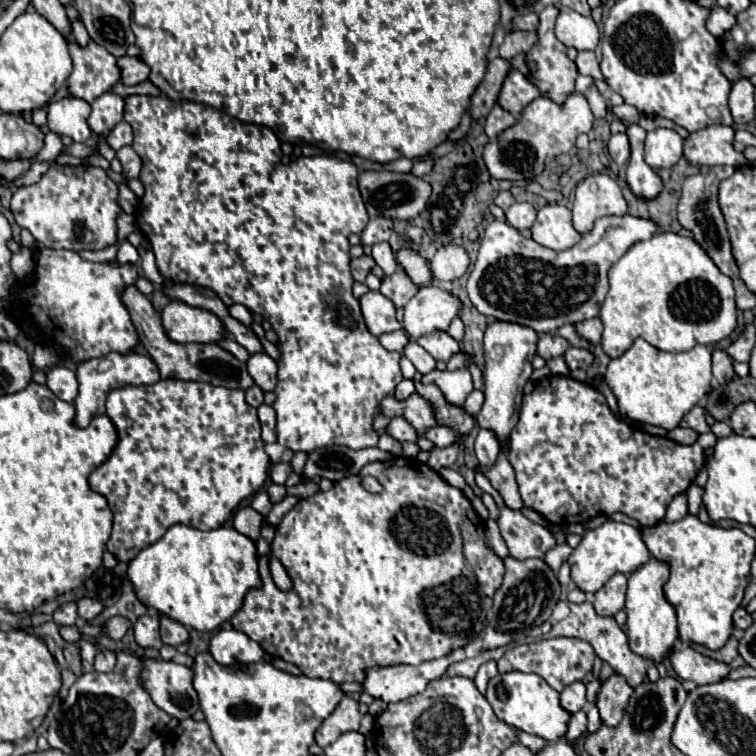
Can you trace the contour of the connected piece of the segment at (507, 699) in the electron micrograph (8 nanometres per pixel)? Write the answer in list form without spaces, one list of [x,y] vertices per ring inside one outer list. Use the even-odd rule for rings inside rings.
[[[524,672],[498,674],[488,684],[486,700],[492,704],[494,714],[500,720],[504,720],[508,726],[514,726],[518,730],[524,730],[528,734],[544,738],[546,742],[564,738],[564,734],[568,730],[570,712],[566,712],[560,706],[560,694],[542,676],[524,674]]]

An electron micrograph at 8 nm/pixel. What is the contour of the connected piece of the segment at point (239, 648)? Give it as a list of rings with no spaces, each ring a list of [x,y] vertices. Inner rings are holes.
[[[218,630],[210,640],[210,654],[218,664],[250,664],[264,658],[264,650],[254,640],[248,640],[244,632]]]

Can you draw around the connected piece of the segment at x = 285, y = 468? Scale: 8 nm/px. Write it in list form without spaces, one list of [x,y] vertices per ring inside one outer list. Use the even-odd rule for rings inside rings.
[[[278,462],[270,470],[270,478],[272,478],[274,484],[284,484],[290,472],[292,472],[292,464],[290,462]]]

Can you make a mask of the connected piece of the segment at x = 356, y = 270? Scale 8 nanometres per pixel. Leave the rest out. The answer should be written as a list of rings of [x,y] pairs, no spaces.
[[[362,254],[360,258],[354,258],[354,260],[352,260],[352,276],[354,276],[354,280],[364,282],[366,274],[368,274],[374,266],[376,266],[376,262],[374,262],[374,258],[372,258],[372,256]]]

